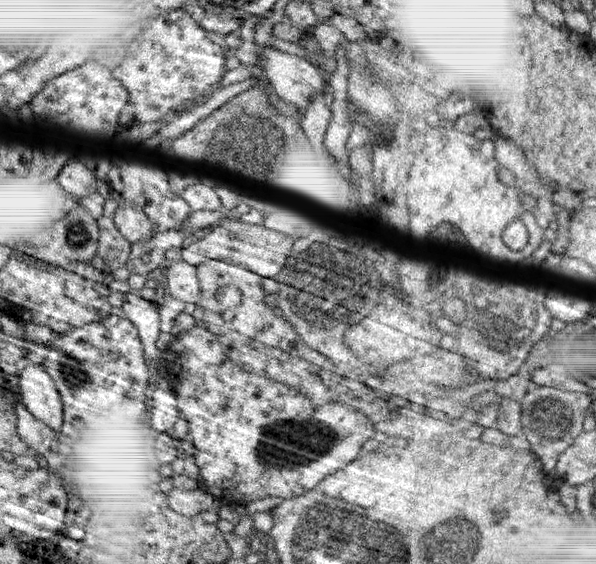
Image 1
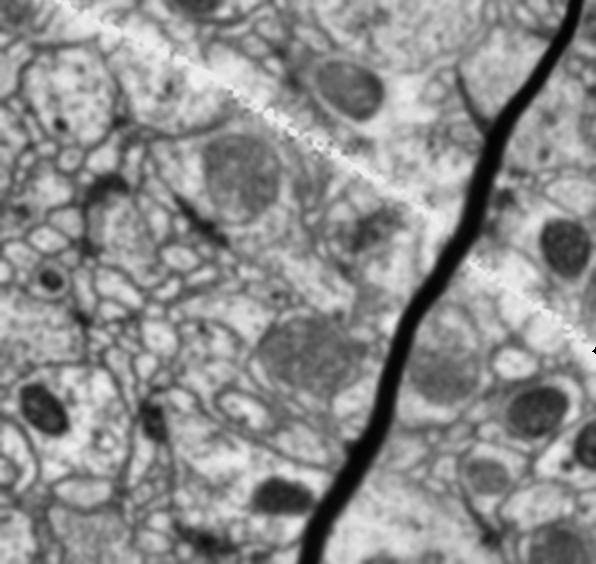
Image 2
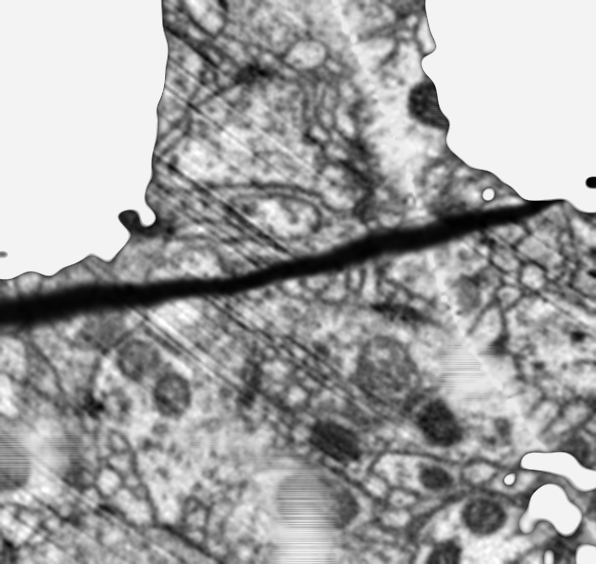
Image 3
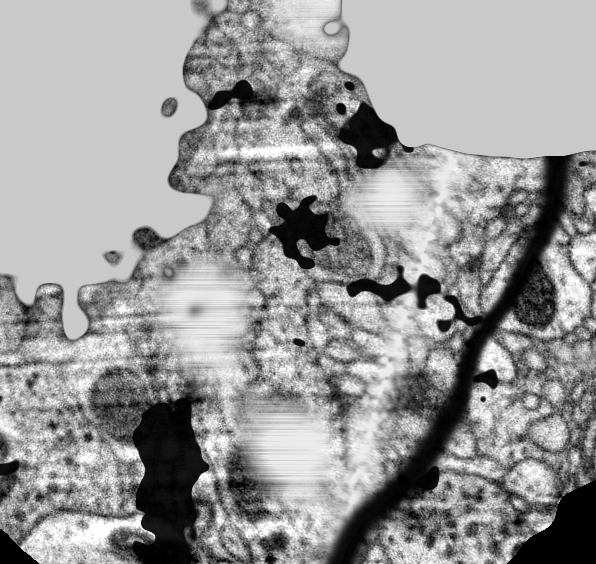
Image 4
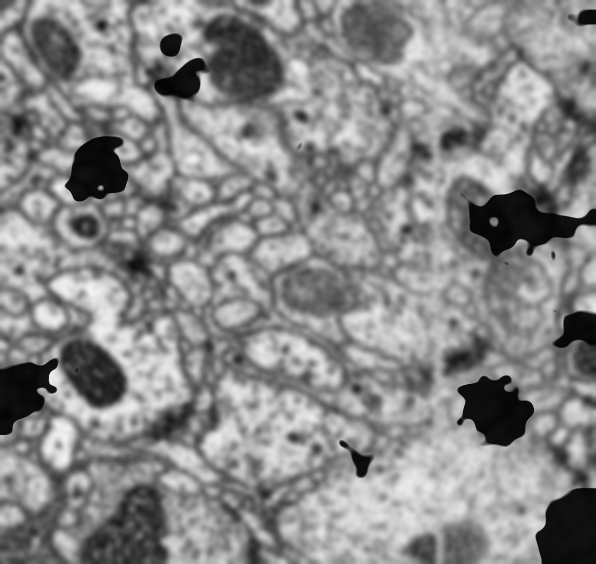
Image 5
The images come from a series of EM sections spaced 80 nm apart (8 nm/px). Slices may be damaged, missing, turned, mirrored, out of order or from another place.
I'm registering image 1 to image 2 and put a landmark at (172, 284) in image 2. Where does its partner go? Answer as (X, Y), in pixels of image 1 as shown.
(190, 223)

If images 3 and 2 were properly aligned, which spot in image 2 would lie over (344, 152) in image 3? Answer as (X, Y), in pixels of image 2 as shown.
(154, 440)

